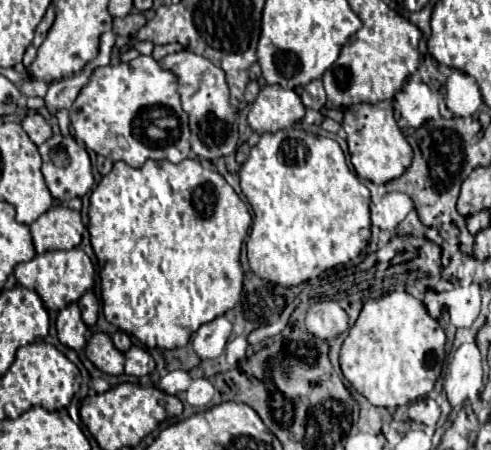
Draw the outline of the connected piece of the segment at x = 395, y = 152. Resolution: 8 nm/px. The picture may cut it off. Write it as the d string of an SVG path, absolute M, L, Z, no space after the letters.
M354 104L346 110L342 128L346 130L350 160L356 174L374 184L386 184L400 178L412 164L412 148L394 120L392 108L380 108L374 104Z

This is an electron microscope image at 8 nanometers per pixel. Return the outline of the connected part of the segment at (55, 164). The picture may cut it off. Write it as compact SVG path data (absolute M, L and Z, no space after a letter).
M54 134L50 140L46 140L40 146L40 154L42 154L42 174L44 174L44 180L50 188L52 198L56 198L60 202L68 202L76 196L82 198L94 186L92 164L90 164L88 152L72 136Z

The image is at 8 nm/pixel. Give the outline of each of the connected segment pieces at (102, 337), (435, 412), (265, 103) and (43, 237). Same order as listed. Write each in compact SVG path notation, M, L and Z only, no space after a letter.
M96 332L86 344L88 360L102 372L118 376L124 372L124 354L112 344L112 338L104 332Z
M422 398L414 404L410 404L406 414L412 422L420 422L420 424L426 424L426 426L436 426L436 422L440 418L440 406L432 398Z
M266 86L252 102L248 124L262 136L266 132L290 128L304 118L304 112L306 108L294 90L284 90L282 86Z
M54 206L30 224L30 234L38 254L48 250L76 248L82 240L82 232L84 226L80 212L66 206Z

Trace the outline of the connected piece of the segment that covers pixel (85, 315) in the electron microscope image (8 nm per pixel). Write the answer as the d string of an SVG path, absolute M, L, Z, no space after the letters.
M86 292L80 302L78 302L80 310L82 310L82 320L88 324L88 326L94 326L96 320L98 320L98 310L100 310L100 304L96 300L96 296L92 292Z

